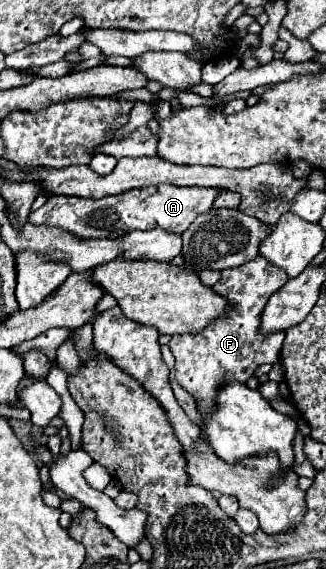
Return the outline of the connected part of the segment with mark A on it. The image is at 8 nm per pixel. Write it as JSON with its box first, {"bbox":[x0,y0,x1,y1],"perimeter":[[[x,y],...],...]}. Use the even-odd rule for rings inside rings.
{"bbox":[29,183,219,239],"perimeter":[[[171,183],[161,185],[149,185],[149,187],[137,187],[133,191],[125,191],[121,195],[101,197],[101,199],[81,199],[81,197],[65,197],[65,195],[53,195],[47,199],[47,203],[29,213],[29,223],[33,225],[51,225],[51,227],[63,227],[71,231],[73,235],[81,239],[101,239],[107,237],[115,229],[155,229],[163,227],[173,233],[183,233],[193,223],[193,219],[213,207],[213,201],[217,199],[219,189],[201,189],[201,187],[177,187]]]}

